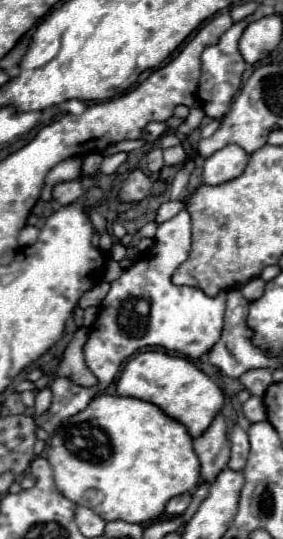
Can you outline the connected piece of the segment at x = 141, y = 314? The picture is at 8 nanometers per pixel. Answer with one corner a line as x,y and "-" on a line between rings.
180,211
174,219
162,223
156,231
154,245
146,253
142,253
130,269
122,271
120,279
110,285
110,291
98,309
94,329
90,329
88,339
82,347
86,365
96,375
98,385
82,387
70,381
68,377
54,377
50,383
54,399
48,409
48,415
34,417
38,427
48,433
54,433
54,429
64,419
86,409
86,405
114,381
120,363
142,347
162,347
166,351
180,351
186,357
198,359
206,355
210,351
210,345
220,339
226,293
208,297
202,289
178,287
170,281
174,269
189,256
190,226
188,211

